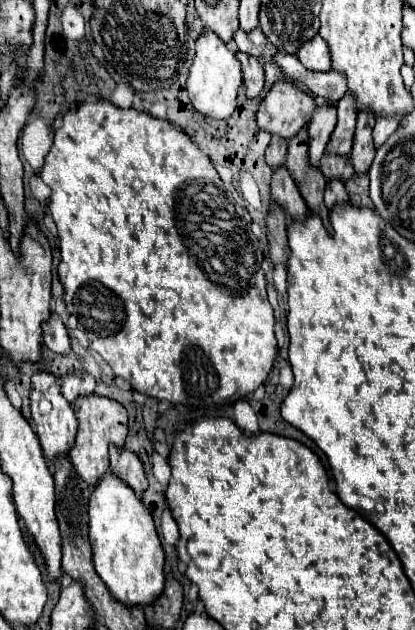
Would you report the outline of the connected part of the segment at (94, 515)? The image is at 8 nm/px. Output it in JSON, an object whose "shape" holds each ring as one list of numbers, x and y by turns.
{"shape":[[107,471,91,493,89,507,89,541,93,547,93,565,97,575,105,581,109,591,123,605,145,605,157,599,165,587,163,563,165,555,159,543,159,535,153,523,153,517,145,503]]}

